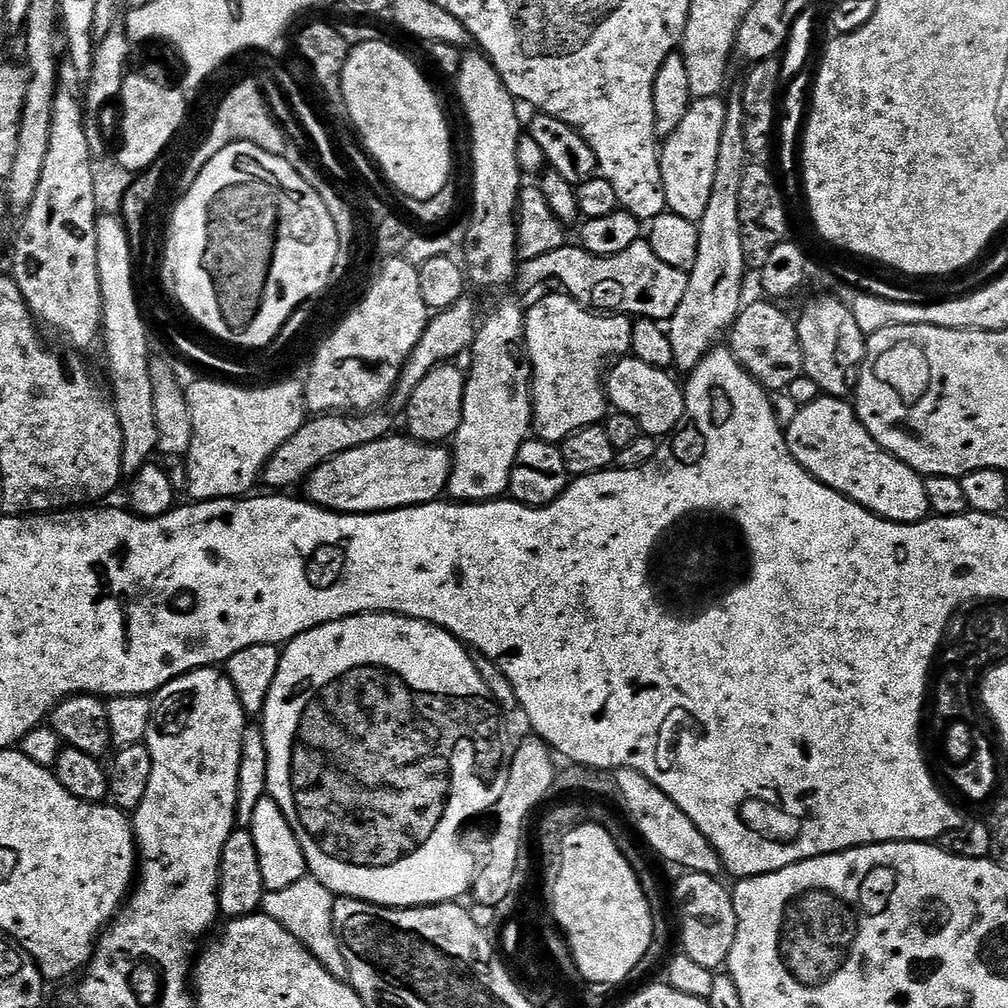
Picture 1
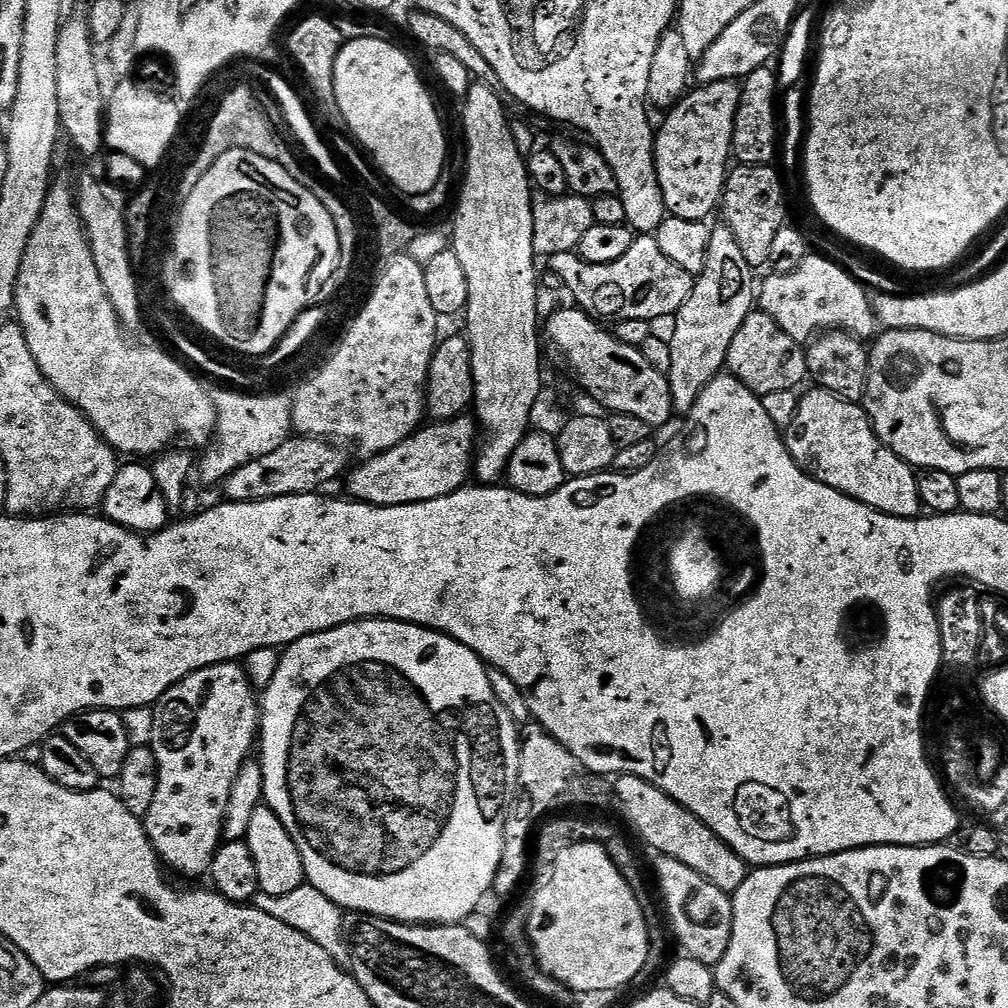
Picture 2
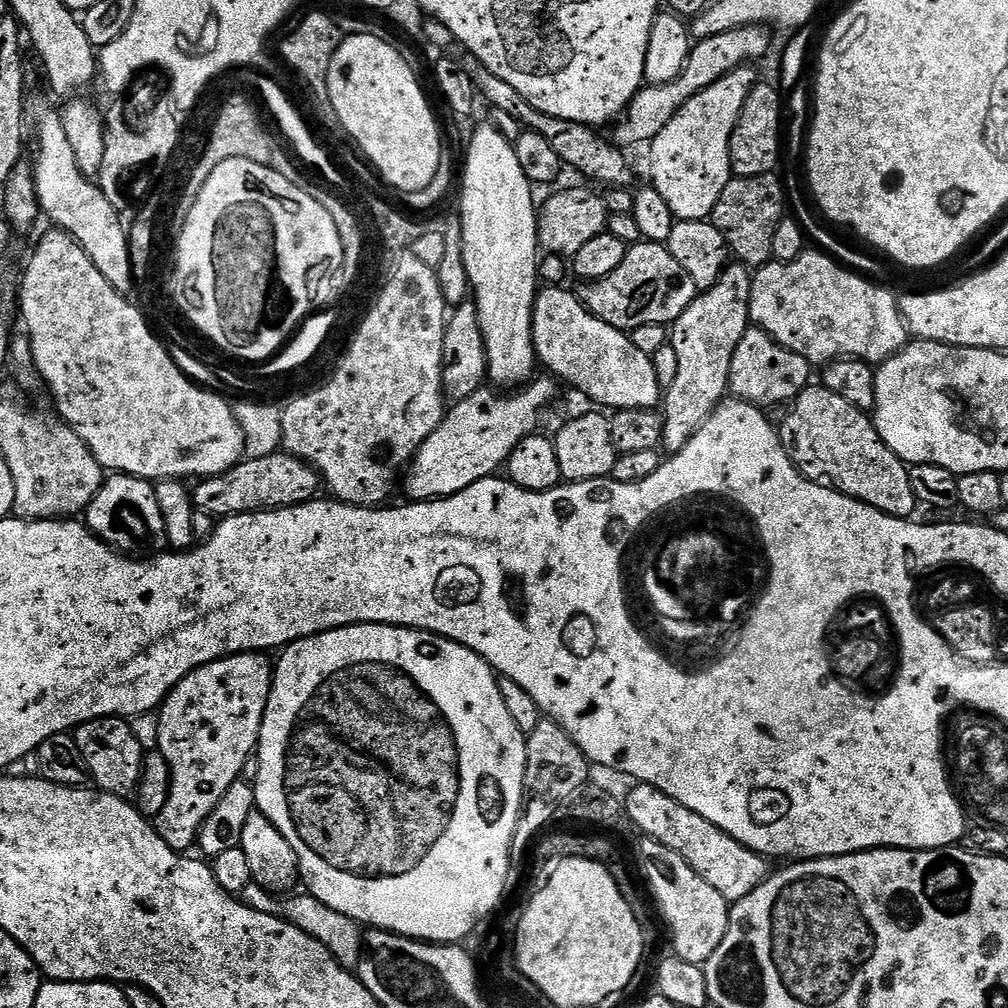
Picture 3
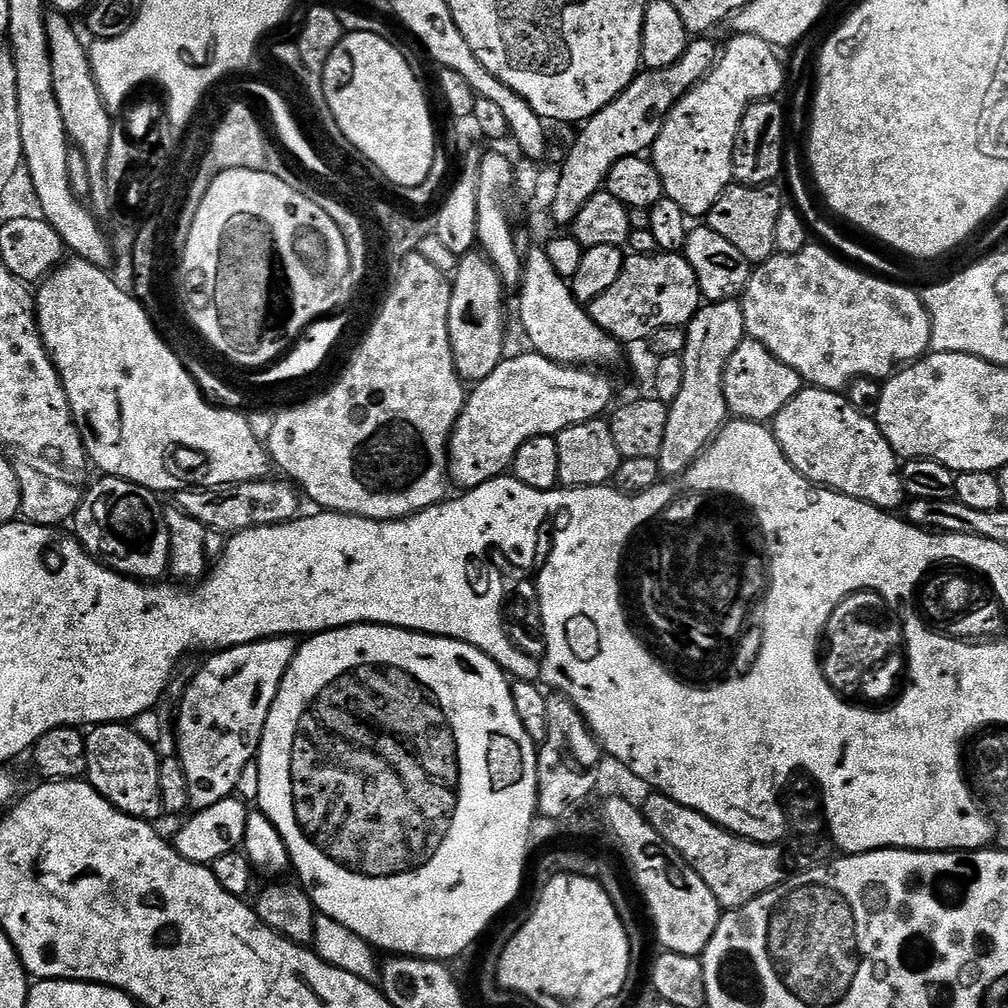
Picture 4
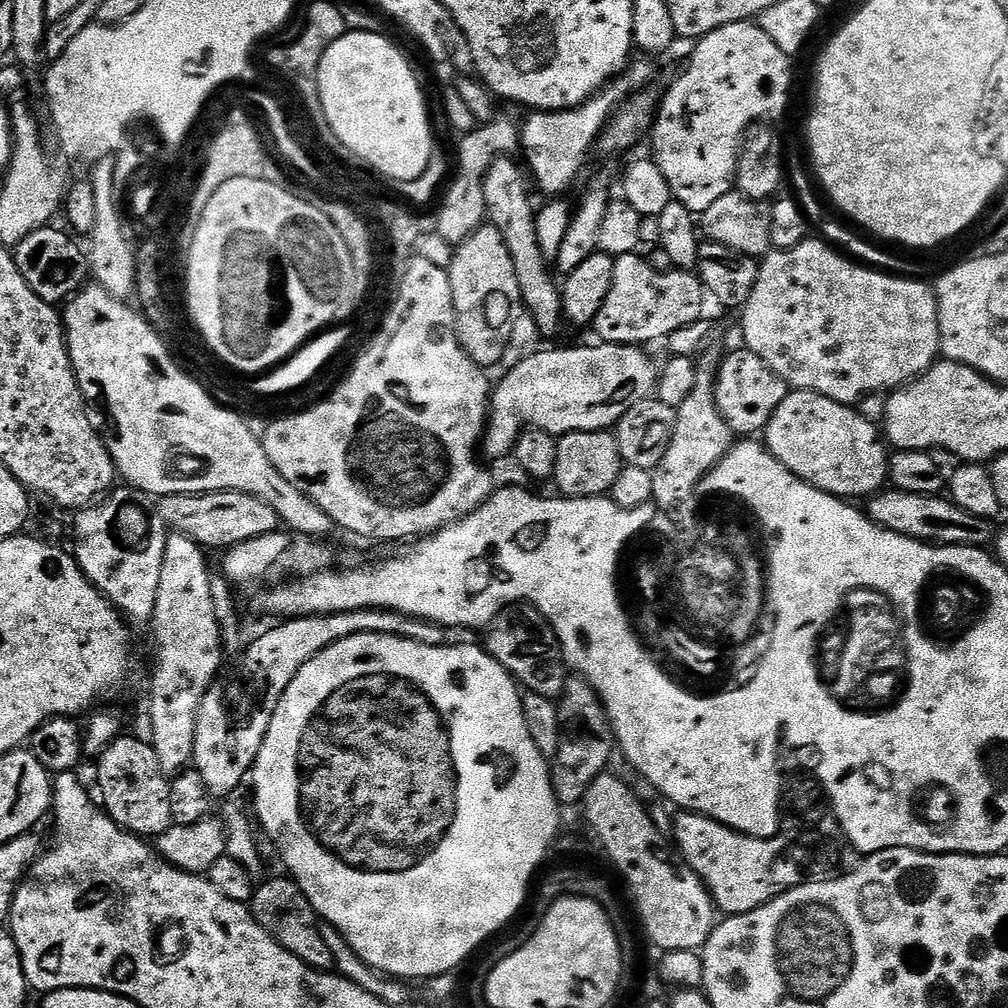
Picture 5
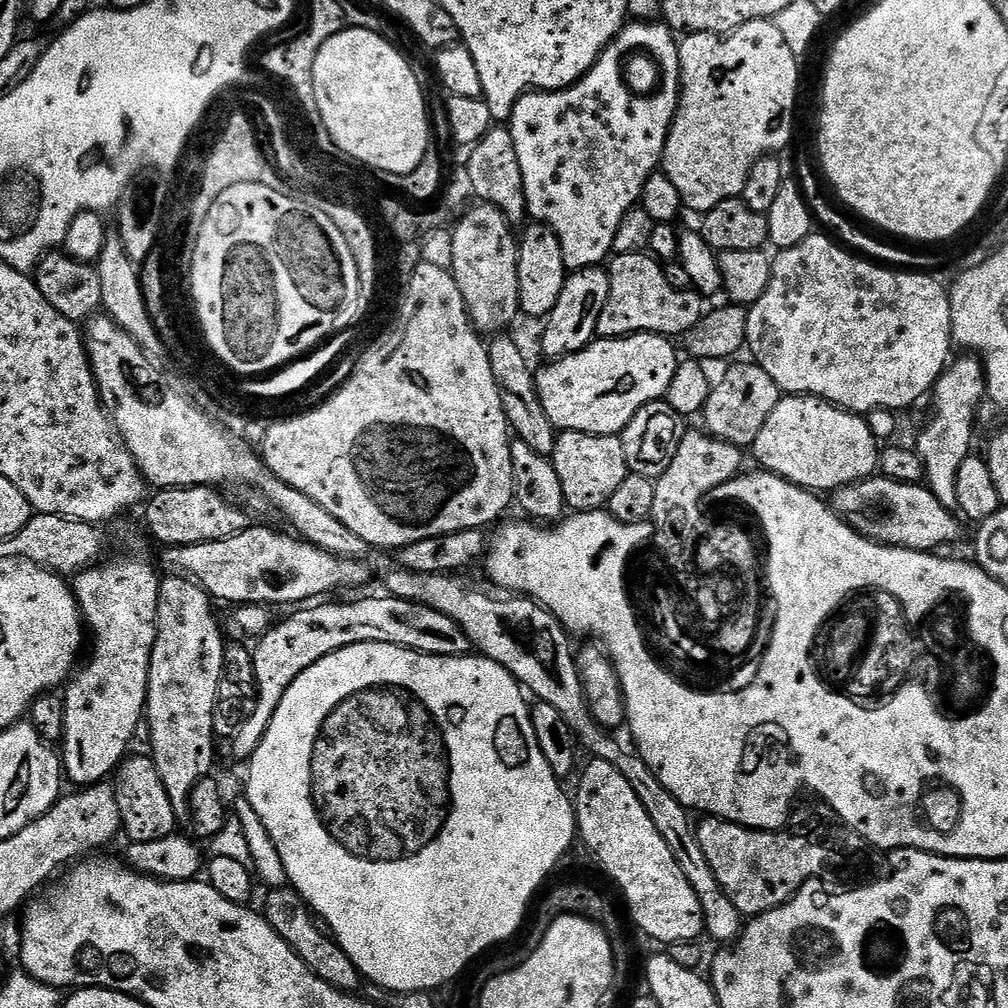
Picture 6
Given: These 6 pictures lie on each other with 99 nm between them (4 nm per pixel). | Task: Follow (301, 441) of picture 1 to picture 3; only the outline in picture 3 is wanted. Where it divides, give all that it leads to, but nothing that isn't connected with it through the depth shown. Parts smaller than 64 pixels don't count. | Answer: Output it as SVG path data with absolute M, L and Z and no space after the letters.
M283 450L274 454L245 458L217 476L199 481L197 488L191 489L192 503L197 513L209 512L215 518L237 516L247 512L269 512L272 508L293 508L305 504L307 500L317 499L322 481L319 472L312 465L290 456Z

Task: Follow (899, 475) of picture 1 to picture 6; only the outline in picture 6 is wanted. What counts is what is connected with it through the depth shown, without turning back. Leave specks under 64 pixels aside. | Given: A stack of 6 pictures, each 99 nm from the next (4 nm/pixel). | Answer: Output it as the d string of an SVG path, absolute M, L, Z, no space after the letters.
M785 395L778 406L774 406L770 418L766 418L766 426L758 430L758 438L750 445L750 452L751 455L752 452L756 455L756 460L760 463L757 465L763 471L772 472L800 488L807 488L817 494L828 494L847 484L867 480L877 471L881 449L876 448L876 445L878 439L871 432L863 415L837 408L818 396Z

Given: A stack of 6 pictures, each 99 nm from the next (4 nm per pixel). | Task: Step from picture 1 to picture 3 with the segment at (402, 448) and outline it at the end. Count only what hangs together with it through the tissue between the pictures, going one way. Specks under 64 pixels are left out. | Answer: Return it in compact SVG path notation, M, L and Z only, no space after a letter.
M533 379L507 394L485 386L470 394L470 398L455 401L445 411L438 430L422 442L408 465L402 480L402 492L404 488L408 495L405 497L412 502L442 500L466 490L466 486L474 486L474 482L485 480L487 476L497 475L507 465L518 442L537 431L540 411L555 398L557 385L548 380Z

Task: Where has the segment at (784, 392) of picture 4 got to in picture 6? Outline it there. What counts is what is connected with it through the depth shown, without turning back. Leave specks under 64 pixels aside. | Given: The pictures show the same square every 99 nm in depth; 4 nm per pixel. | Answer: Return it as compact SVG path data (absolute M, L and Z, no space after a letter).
M754 362L748 364L736 364L721 380L717 379L712 386L712 393L706 402L702 419L703 427L709 436L716 436L736 448L747 449L758 438L758 430L766 426L766 418L778 406L782 399L780 388Z

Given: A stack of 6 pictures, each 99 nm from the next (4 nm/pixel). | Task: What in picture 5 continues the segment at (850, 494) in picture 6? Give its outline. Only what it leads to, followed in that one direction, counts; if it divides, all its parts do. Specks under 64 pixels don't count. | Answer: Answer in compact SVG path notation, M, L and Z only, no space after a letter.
M881 490L867 501L866 515L875 524L886 530L909 536L915 540L941 544L987 545L990 521L978 518L978 514L970 514L970 510L962 510L943 495L923 496L922 494L906 494L895 490Z

